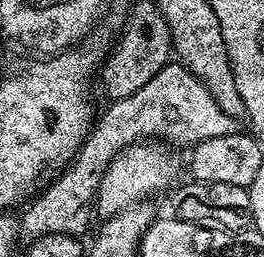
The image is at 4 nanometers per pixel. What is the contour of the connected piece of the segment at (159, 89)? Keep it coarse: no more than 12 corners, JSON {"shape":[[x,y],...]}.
{"shape":[[178,60],[116,98],[24,214],[78,235],[105,172],[148,140],[191,148],[236,119]]}

